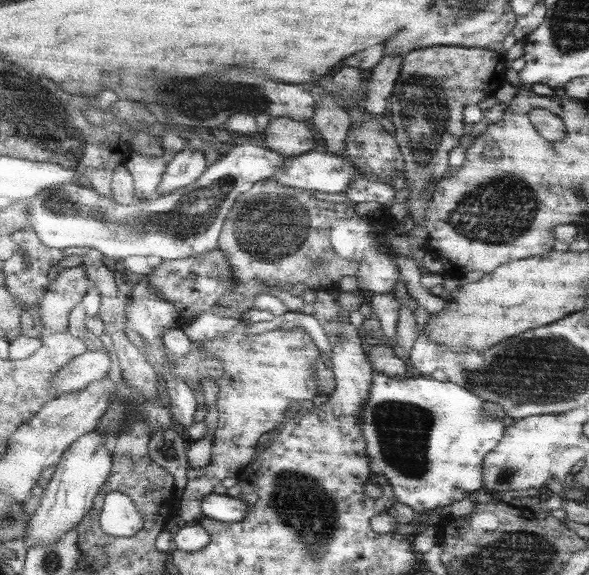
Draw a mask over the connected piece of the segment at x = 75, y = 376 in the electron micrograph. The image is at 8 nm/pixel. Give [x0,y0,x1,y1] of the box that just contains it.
[53,347,113,396]

